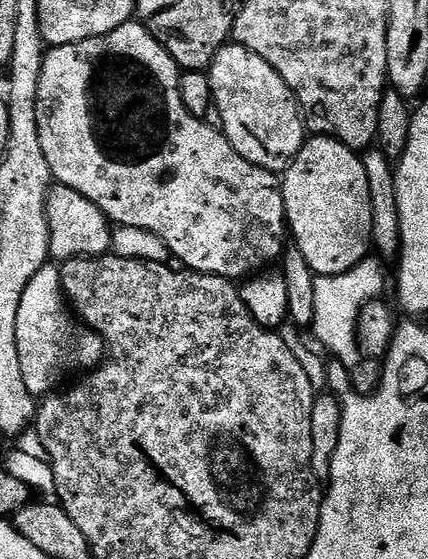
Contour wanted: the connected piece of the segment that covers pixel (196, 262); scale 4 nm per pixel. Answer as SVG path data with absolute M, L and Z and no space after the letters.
M136 19L106 35L49 48L44 54L42 79L38 79L38 139L42 139L42 152L46 154L46 163L50 163L50 171L59 184L78 191L78 195L86 195L90 203L97 205L107 215L113 226L141 228L144 232L153 233L166 245L171 256L176 261L181 261L179 264L185 270L193 273L215 273L218 277L229 279L244 279L249 275L259 274L264 269L263 265L268 265L271 261L279 262L286 248L286 218L281 178L242 159L238 151L230 147L223 132L215 124L207 125L207 120L190 115L190 111L186 111L186 103L182 103L180 90L181 76L182 70L174 63L174 59L170 59L170 51L166 51L166 47L162 47L162 43L158 43L158 39L150 35L147 24Z

